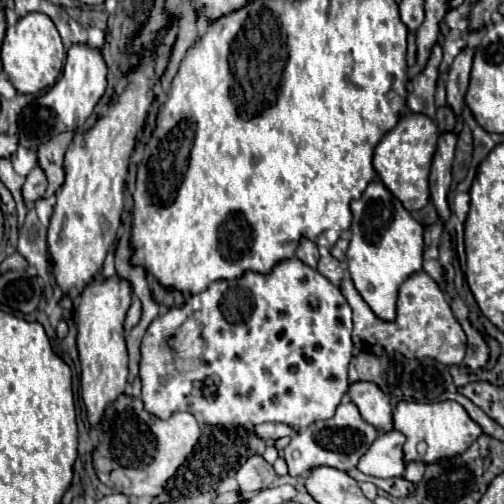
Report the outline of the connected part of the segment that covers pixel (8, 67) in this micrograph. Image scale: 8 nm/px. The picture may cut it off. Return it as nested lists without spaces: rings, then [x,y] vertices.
[[[27,14],[17,20],[15,26],[7,28],[3,46],[1,46],[1,60],[3,70],[7,72],[11,84],[21,94],[37,94],[49,86],[55,84],[63,60],[65,60],[65,48],[61,42],[61,36],[57,28],[53,26],[51,18],[47,14]]]

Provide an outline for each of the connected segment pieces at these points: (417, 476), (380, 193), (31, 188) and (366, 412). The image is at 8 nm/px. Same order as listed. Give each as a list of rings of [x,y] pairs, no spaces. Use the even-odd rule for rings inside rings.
[[[411,462],[411,464],[407,466],[403,478],[417,486],[417,482],[421,482],[421,478],[423,478],[423,472],[425,472],[425,464],[421,464],[421,462]]]
[[[373,180],[359,200],[351,202],[351,212],[353,222],[347,248],[351,280],[379,318],[393,320],[401,282],[421,270],[423,264],[423,226],[411,218],[393,194],[389,194],[381,180]]]
[[[35,166],[29,174],[27,174],[27,180],[23,184],[23,196],[25,196],[25,202],[31,206],[37,198],[43,198],[47,190],[47,178],[45,178],[45,172],[41,170],[41,166]]]
[[[353,382],[349,384],[351,402],[359,408],[361,416],[373,424],[377,430],[393,428],[393,408],[389,398],[381,392],[381,388],[373,382]]]

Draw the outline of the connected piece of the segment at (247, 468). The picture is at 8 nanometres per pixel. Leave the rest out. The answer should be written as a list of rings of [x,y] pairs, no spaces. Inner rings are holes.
[[[263,456],[249,458],[237,470],[237,482],[243,492],[259,492],[263,488],[269,488],[273,480],[275,480],[275,470],[269,462],[265,462]]]

